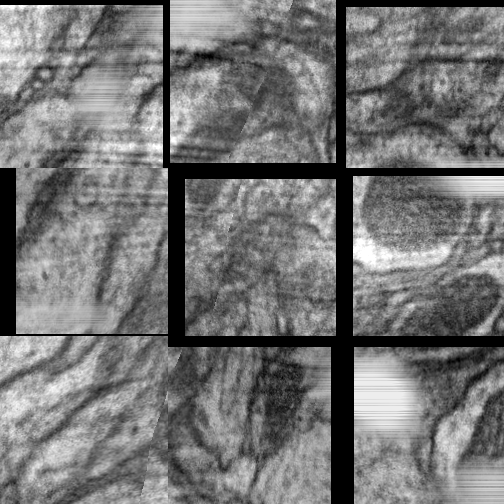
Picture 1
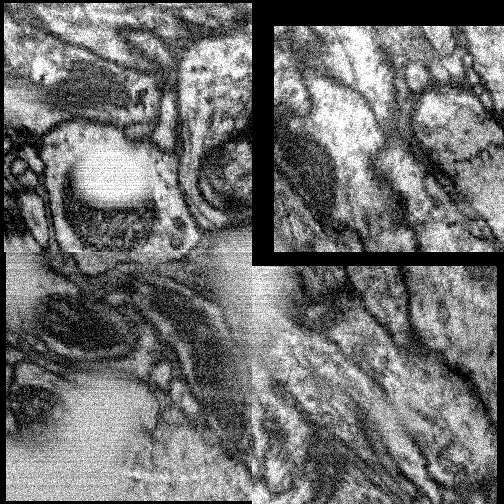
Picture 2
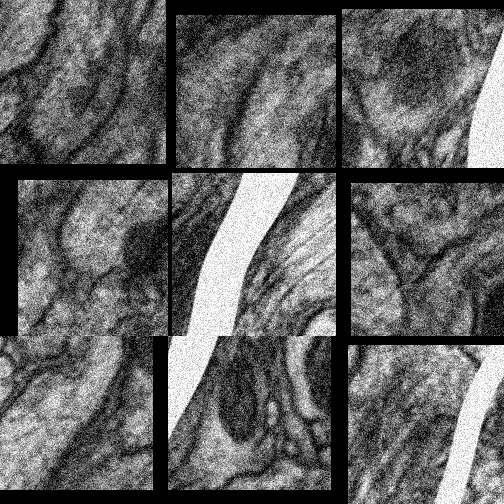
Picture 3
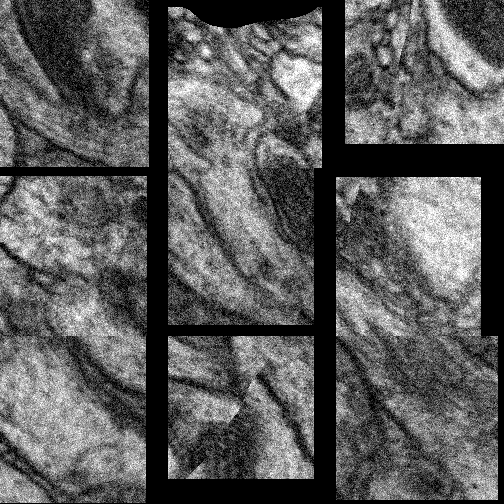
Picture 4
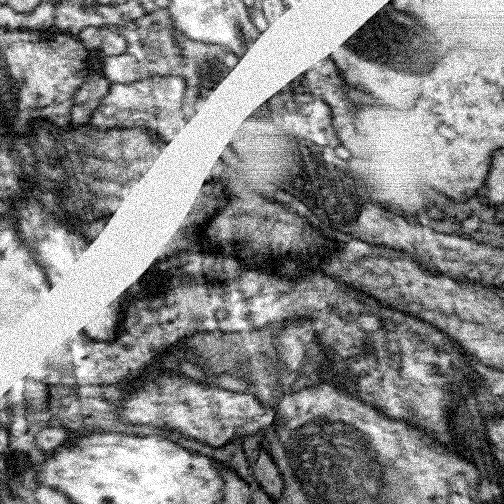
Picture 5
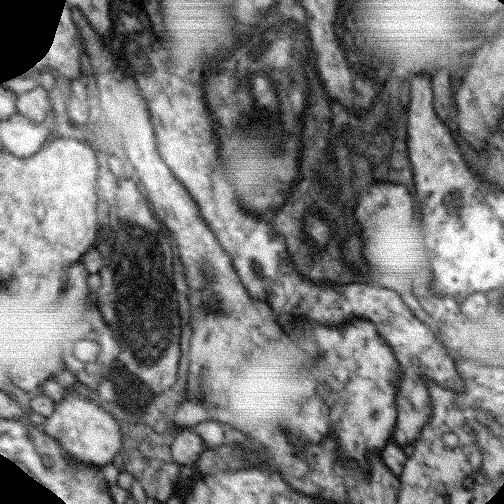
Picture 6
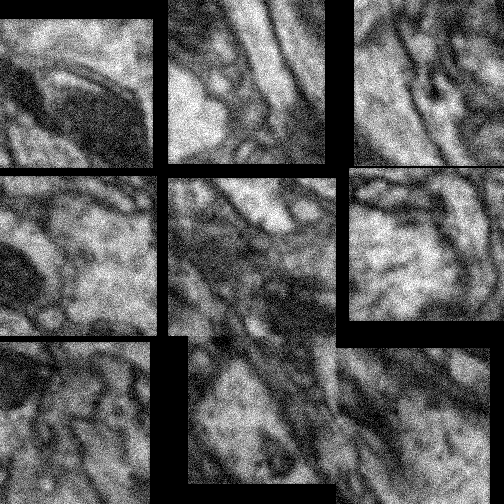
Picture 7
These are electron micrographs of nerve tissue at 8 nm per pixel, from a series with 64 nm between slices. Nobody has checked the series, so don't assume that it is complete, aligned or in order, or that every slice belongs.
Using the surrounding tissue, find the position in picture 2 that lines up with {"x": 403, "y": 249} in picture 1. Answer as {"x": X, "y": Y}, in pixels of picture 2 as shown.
{"x": 127, "y": 252}

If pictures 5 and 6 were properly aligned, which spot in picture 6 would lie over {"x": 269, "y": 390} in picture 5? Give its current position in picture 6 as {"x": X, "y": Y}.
{"x": 327, "y": 165}

